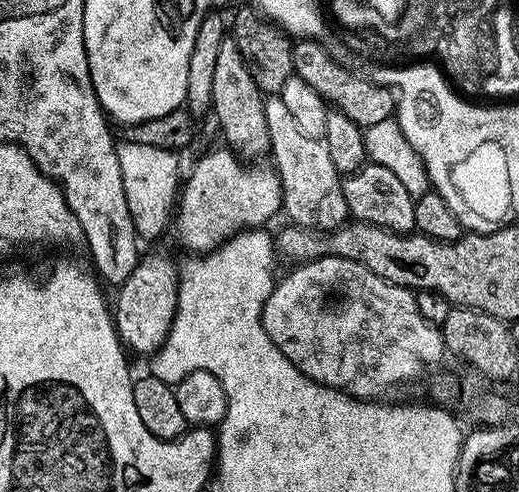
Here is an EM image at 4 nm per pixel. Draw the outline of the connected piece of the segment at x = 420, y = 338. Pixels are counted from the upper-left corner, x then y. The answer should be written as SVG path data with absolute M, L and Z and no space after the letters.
M324 255L322 259L310 259L308 263L303 263L292 268L286 279L278 278L272 293L267 297L263 305L261 320L263 329L267 329L267 335L275 341L277 348L291 361L291 365L298 367L311 381L321 383L325 387L334 387L336 391L343 391L346 395L353 396L354 399L364 399L366 401L389 401L392 395L400 389L404 383L413 383L428 367L433 367L441 358L446 358L445 339L441 335L441 328L436 323L429 323L423 313L419 313L417 296L408 287L400 287L367 269L363 264L356 263L350 259L344 259L338 255Z

